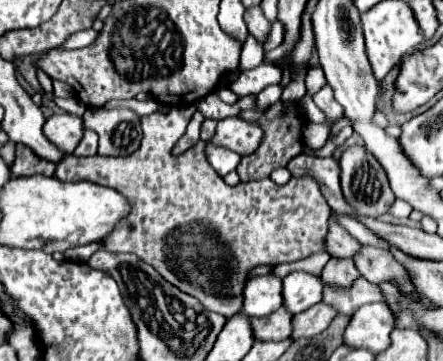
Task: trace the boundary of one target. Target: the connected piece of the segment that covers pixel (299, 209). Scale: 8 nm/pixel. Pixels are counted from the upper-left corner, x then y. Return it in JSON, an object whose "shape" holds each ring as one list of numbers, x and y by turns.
{"shape":[[195,105,173,106,170,113,152,113,142,119,144,141,140,149,128,157,76,157,64,155,56,167,56,177,62,181,88,179,98,185,116,189,130,201,130,213,118,221,114,233,102,241,104,249,110,253,134,253,148,265,152,265,166,281,176,285,180,291,196,297,206,309,222,313,224,317,234,317,242,311,242,287,246,283,246,273,256,265,278,265,298,261,312,253,326,251,326,233,330,207,320,193,318,181,310,175,292,177,292,183,276,185,270,179,238,183,230,187,216,173,206,157,208,141,198,141,186,149,186,153,172,157,170,149,184,135,187,125,196,112]]}

